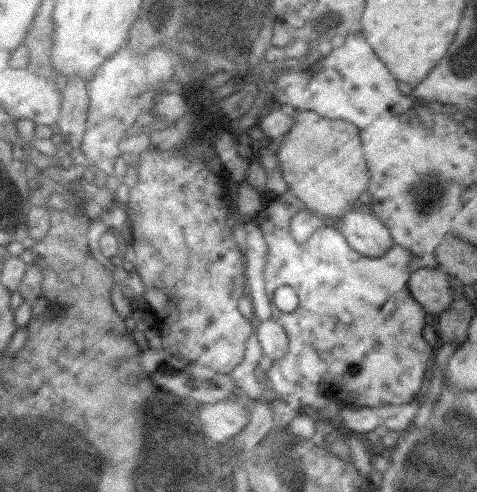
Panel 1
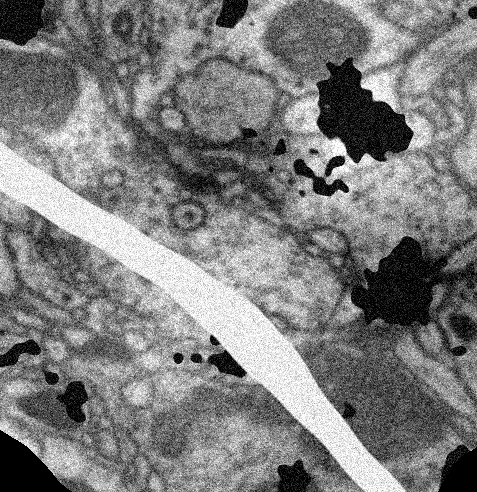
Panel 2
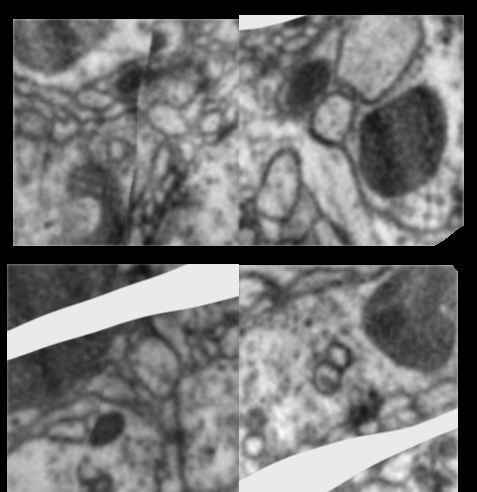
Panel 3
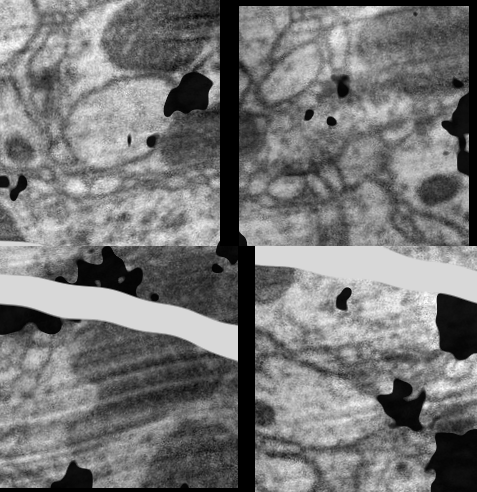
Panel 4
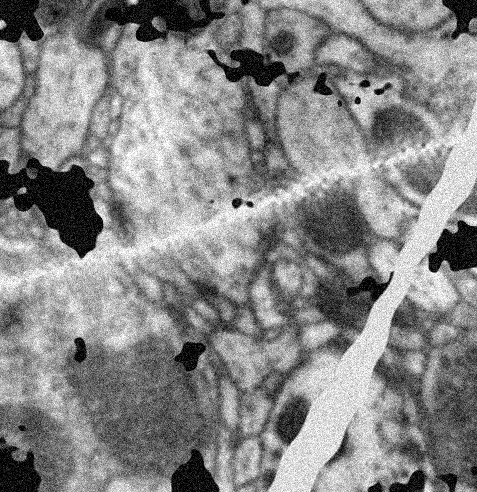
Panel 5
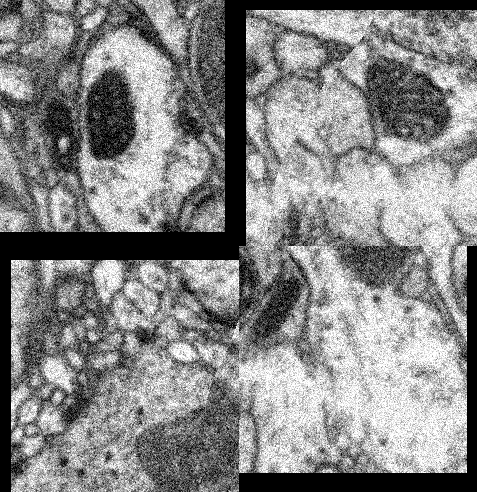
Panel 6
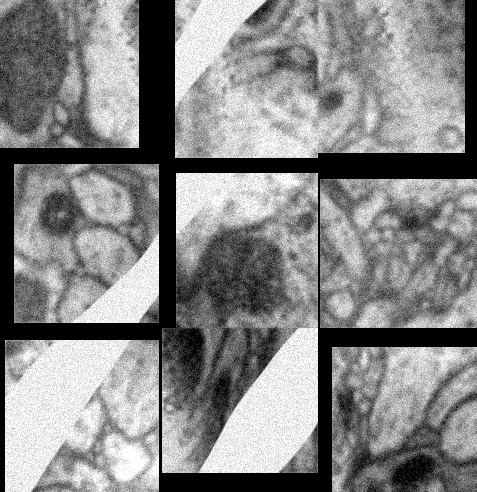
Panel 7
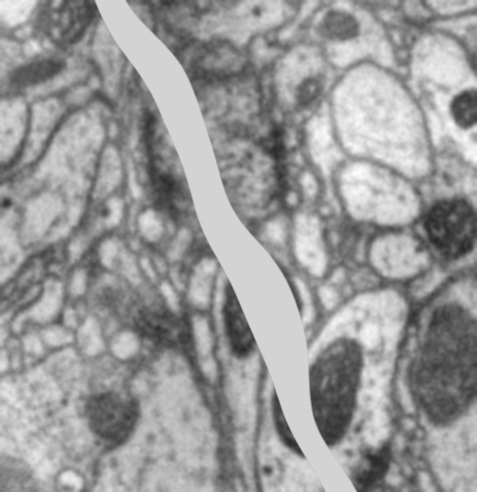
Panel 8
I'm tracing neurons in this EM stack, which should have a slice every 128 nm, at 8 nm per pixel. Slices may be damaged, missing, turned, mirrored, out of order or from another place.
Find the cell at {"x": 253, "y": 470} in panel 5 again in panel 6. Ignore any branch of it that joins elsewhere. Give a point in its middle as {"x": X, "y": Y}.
{"x": 63, "y": 209}

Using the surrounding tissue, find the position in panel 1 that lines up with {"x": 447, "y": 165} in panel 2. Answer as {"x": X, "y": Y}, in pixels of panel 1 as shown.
{"x": 431, "y": 346}

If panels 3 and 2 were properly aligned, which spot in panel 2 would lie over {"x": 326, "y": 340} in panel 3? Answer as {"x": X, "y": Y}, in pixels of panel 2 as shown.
{"x": 96, "y": 167}

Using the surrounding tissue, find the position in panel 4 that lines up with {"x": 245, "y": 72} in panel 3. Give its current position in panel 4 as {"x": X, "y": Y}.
{"x": 263, "y": 178}

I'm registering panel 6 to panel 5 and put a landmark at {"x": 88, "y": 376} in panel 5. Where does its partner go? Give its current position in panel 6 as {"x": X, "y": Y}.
{"x": 151, "y": 452}

